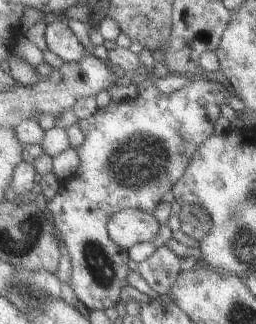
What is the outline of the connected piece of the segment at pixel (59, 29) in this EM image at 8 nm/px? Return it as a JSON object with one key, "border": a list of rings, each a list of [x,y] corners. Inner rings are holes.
{"border":[[[66,20],[44,22],[44,39],[46,49],[51,51],[64,63],[73,63],[90,54],[69,30]]]}

